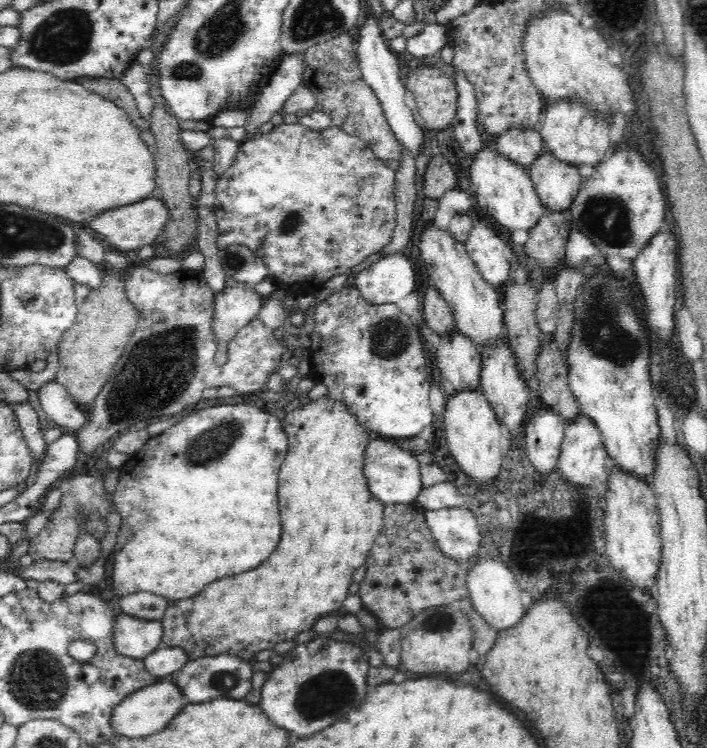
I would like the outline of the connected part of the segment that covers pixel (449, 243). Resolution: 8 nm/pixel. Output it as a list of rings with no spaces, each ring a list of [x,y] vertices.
[[[434,220],[430,222],[420,233],[417,246],[420,258],[426,264],[430,284],[436,287],[450,307],[455,327],[478,347],[500,342],[500,336],[506,335],[506,332],[502,322],[502,310],[498,307],[496,288],[483,279],[465,245],[457,242],[450,231],[439,230]]]

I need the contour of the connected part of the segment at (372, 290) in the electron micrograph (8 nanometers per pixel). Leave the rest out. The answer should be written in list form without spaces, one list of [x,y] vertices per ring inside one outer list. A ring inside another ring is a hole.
[[[385,255],[355,276],[362,298],[372,304],[397,303],[414,291],[414,268],[405,255]]]

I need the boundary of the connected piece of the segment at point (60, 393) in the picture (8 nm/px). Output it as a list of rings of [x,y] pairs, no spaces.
[[[48,381],[38,390],[40,404],[51,425],[63,432],[72,430],[76,434],[87,423],[86,415],[79,409],[66,388],[57,381]]]

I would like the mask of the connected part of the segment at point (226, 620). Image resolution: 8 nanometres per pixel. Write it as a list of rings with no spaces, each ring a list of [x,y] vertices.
[[[323,395],[294,408],[281,423],[288,440],[278,476],[282,540],[276,552],[258,568],[242,572],[240,576],[222,578],[194,598],[170,602],[160,620],[164,628],[161,646],[182,647],[190,661],[200,656],[221,654],[232,654],[248,661],[256,652],[272,649],[274,644],[308,630],[318,614],[335,613],[343,606],[355,570],[365,564],[366,554],[383,527],[384,505],[371,494],[363,474],[363,456],[374,435],[355,420],[349,408],[340,400],[331,400]]]

